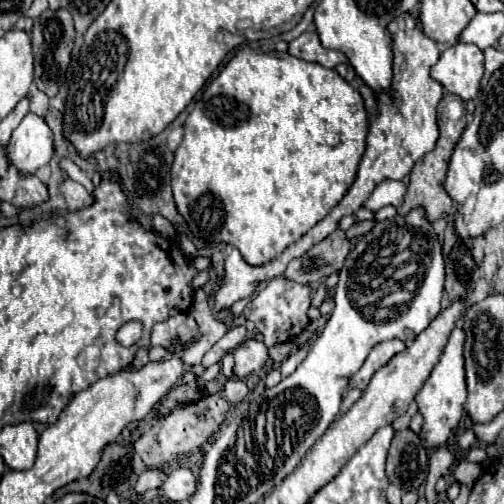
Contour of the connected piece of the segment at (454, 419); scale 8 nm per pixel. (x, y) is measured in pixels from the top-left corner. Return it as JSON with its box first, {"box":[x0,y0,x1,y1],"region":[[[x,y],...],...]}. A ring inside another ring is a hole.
{"box":[416,328,466,448],"region":[[[454,328],[450,338],[448,338],[446,348],[442,350],[438,364],[434,366],[434,370],[428,376],[422,390],[416,394],[416,404],[418,404],[418,410],[424,418],[424,424],[420,430],[420,440],[426,448],[438,448],[438,446],[446,444],[450,434],[454,434],[458,424],[462,422],[464,404],[466,404],[466,380],[464,380],[462,348],[464,348],[464,330]]]}

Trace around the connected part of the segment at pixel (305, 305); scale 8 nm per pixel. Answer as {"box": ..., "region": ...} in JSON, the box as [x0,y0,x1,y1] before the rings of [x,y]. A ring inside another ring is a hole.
{"box":[244,276,310,346],"region":[[[280,276],[274,278],[252,302],[246,304],[244,316],[256,324],[256,330],[264,336],[264,344],[274,346],[294,340],[308,326],[310,322],[306,316],[308,308],[310,308],[310,286],[296,284]]]}

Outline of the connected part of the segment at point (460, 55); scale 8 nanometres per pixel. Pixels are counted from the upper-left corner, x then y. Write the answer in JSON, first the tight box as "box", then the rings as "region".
{"box":[430,42,484,102],"region":[[[458,42],[446,48],[438,62],[430,70],[432,78],[438,80],[448,92],[460,96],[464,102],[476,98],[480,90],[480,80],[484,74],[482,50],[474,44]]]}

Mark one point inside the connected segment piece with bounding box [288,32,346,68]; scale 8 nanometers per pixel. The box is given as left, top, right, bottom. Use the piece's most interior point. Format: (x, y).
(307, 46)

